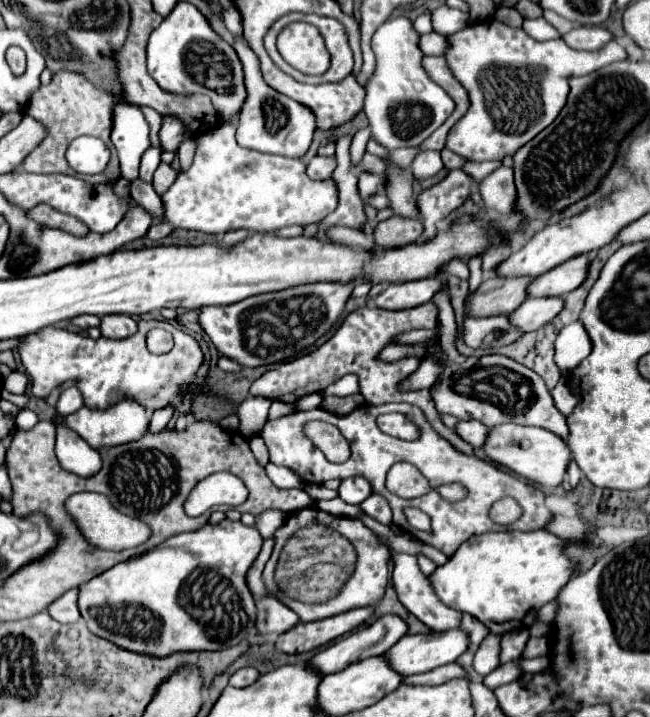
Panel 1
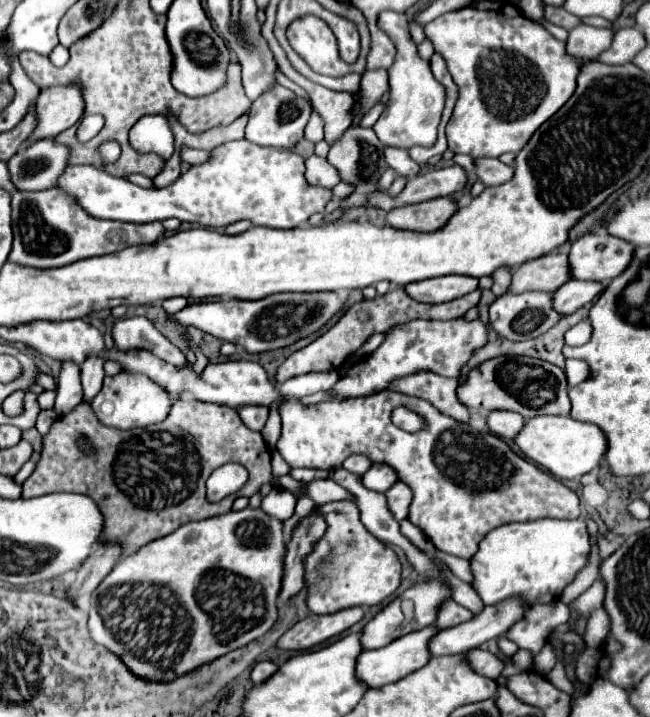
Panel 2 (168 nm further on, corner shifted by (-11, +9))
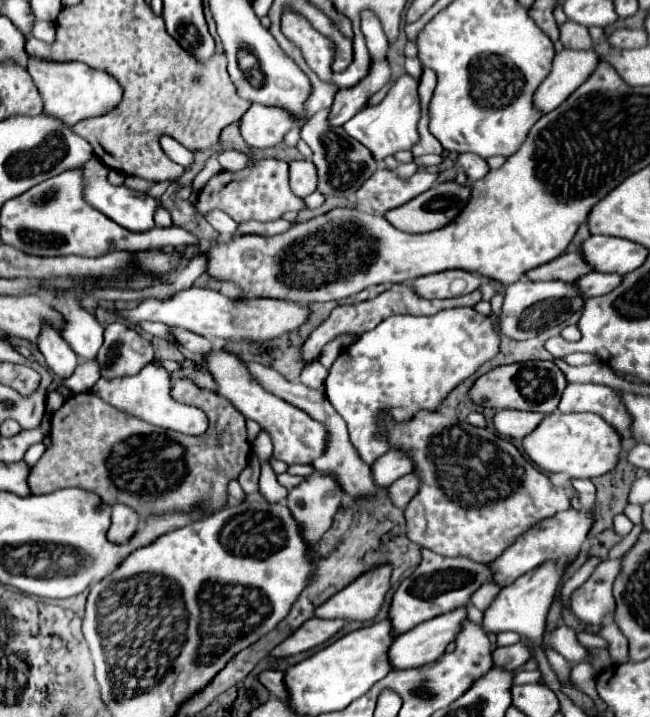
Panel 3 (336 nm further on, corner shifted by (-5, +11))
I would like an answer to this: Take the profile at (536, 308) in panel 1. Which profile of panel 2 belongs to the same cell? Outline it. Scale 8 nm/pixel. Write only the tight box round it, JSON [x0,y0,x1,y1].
[554,279,604,315]

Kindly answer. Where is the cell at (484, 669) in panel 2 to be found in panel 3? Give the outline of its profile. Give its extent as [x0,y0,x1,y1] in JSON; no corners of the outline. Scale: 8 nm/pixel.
[492,643,530,671]

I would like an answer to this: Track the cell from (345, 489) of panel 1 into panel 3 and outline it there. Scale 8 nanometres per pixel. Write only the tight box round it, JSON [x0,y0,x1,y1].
[372,451,412,487]

